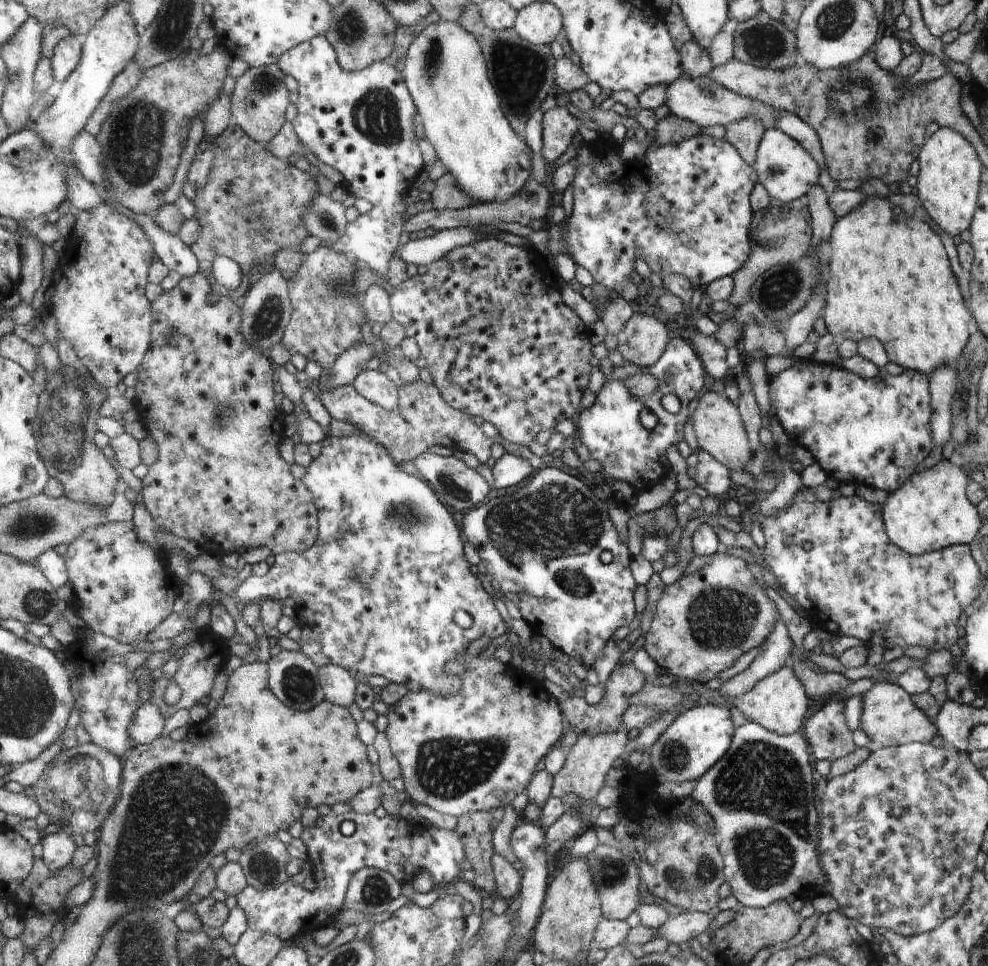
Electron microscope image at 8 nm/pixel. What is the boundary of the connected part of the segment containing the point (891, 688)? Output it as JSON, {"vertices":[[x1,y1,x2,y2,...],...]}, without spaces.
{"vertices":[[879,680,863,695,860,728,873,741,873,747,897,747,915,742,930,744,939,735,933,720,913,702,909,692,898,683]]}

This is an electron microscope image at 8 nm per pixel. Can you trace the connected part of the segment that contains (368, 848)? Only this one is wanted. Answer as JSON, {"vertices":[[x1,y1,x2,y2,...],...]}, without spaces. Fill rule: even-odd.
{"vertices":[[331,811,320,815,313,826,304,828,300,838,306,846,308,861,312,863,311,872,316,881,314,890,307,890,289,879,280,886,262,891,248,884,237,897,250,929,278,936,284,942,293,940,302,932,332,925,344,906,349,882,357,870,376,867,389,872,402,884,410,884,424,870,430,874,434,887,440,890,441,884,450,884,454,876,460,876,460,862,464,860,464,844,456,830,415,823,400,814,378,818,374,813,349,811,337,815],[344,820,354,822,355,830,350,836,340,832]]}

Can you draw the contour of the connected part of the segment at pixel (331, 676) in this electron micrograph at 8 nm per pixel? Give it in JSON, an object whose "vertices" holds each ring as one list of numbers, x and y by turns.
{"vertices":[[334,664,318,668,320,688,327,701,348,707,356,701,358,682,343,666]]}

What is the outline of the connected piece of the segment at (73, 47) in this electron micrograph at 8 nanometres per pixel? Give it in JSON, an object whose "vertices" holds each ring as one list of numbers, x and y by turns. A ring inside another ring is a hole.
{"vertices":[[71,33,58,43,53,55,56,80,63,83,80,66,84,54,85,37]]}

